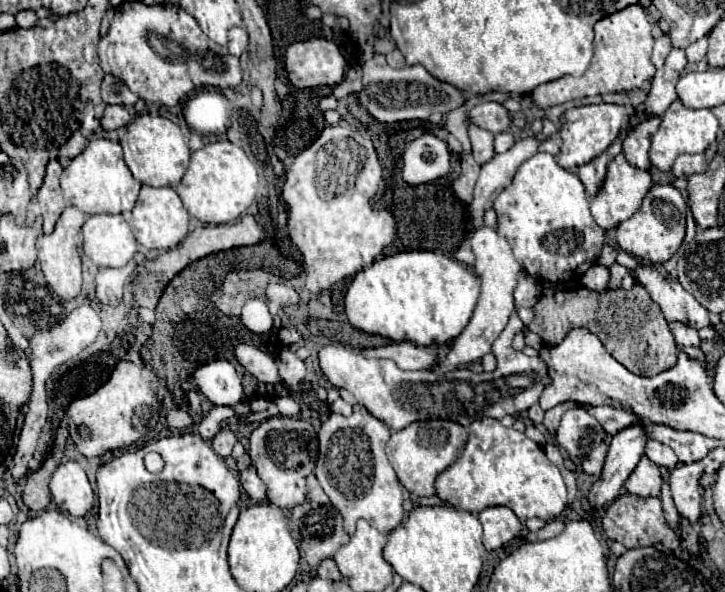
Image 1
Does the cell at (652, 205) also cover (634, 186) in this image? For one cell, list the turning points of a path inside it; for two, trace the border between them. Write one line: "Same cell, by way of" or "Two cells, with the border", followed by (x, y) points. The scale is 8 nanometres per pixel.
Two cells, with the border (615, 229), (622, 221), (629, 219), (636, 213), (646, 193), (653, 187), (653, 184)

